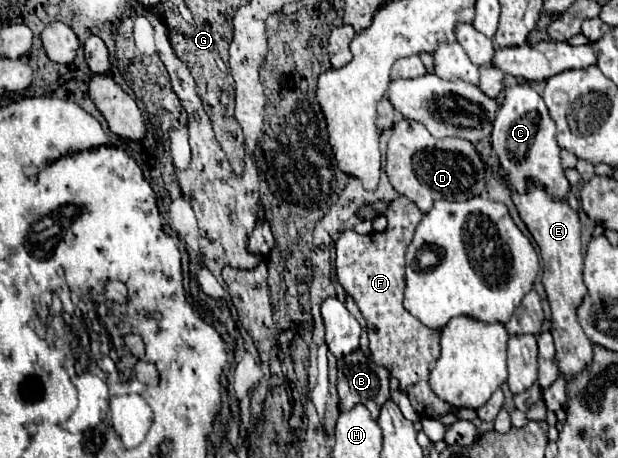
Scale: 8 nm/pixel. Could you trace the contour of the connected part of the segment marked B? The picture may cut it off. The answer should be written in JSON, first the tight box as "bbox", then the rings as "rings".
{"bbox":[338,350,390,420],"rings":[[[360,350],[338,360],[338,396],[340,406],[350,410],[354,404],[364,404],[376,420],[382,404],[390,398],[390,372],[376,366]]]}

